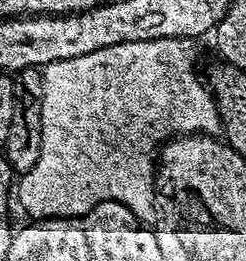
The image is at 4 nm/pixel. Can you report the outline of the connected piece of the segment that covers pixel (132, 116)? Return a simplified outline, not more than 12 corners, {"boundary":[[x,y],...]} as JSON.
{"boundary":[[195,40],[42,72],[31,220],[156,211],[156,152],[219,130]]}

